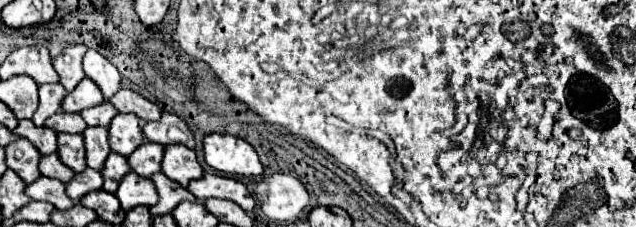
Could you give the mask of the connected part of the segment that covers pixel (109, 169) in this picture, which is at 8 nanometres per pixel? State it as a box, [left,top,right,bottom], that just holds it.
[100,153,130,193]

